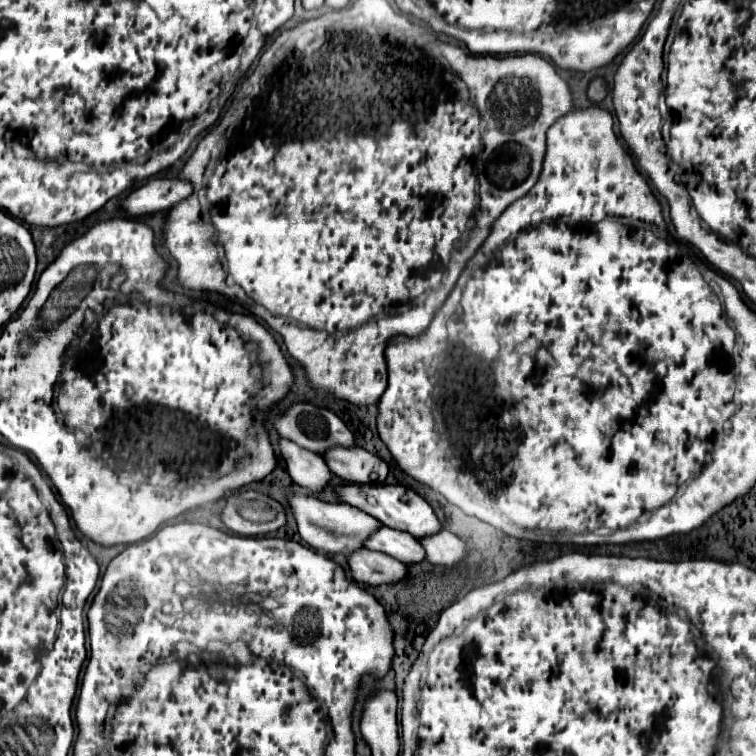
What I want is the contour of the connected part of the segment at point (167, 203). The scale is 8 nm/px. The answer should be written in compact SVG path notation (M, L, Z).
M154 178L136 188L126 200L124 210L132 216L142 216L158 210L168 210L192 194L192 184L180 178Z

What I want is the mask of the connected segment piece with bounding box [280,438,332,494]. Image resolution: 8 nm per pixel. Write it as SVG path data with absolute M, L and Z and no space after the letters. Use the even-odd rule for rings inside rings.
M286 438L280 440L280 454L286 460L286 468L294 484L312 494L322 492L330 484L332 472L320 454L312 454Z

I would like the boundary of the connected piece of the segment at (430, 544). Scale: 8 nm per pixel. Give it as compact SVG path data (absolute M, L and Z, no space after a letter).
M448 530L438 532L436 536L420 540L426 550L426 560L436 566L460 566L468 558L466 544Z

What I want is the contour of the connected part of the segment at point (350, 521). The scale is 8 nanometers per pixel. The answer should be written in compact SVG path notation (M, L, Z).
M288 492L288 500L292 506L294 518L298 522L302 540L324 554L348 556L350 552L364 548L364 542L368 540L368 536L372 536L382 526L382 522L378 522L370 514L366 514L366 512L362 512L350 504L344 504L344 502L330 504L330 502L322 502L316 496L306 496L306 494L298 496L294 492Z

